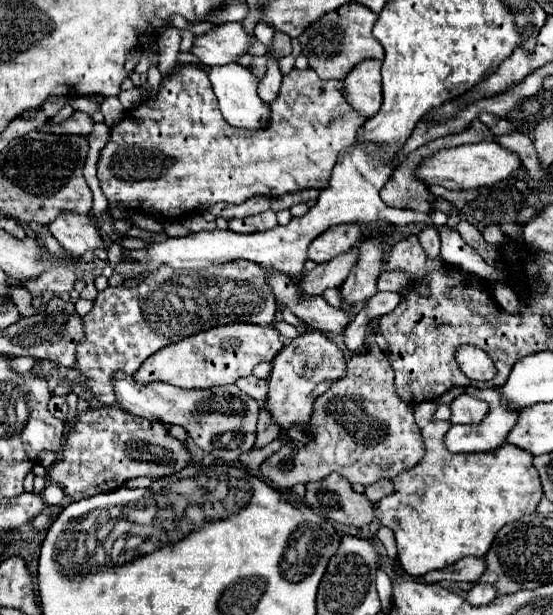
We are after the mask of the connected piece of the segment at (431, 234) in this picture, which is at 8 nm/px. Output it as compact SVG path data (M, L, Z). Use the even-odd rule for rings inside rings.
M427 225L427 227L421 229L419 241L421 241L421 247L425 249L425 253L427 253L431 259L437 259L437 257L439 257L441 237L439 237L439 231L437 231L433 225Z

